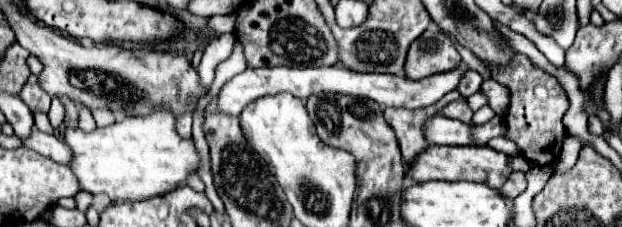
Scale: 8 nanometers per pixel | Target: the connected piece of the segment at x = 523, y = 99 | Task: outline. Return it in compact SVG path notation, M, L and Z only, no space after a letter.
M513 55L509 65L505 67L491 67L492 78L499 83L503 83L505 87L509 87L511 93L511 103L505 115L505 125L507 125L507 133L505 137L511 139L517 147L519 153L535 163L535 165L553 165L561 153L563 141L567 137L565 127L561 123L569 103L565 99L565 91L561 91L561 87L557 87L557 81L551 75L545 75L541 69L533 67L533 63L529 63L529 59L525 59L523 55Z

